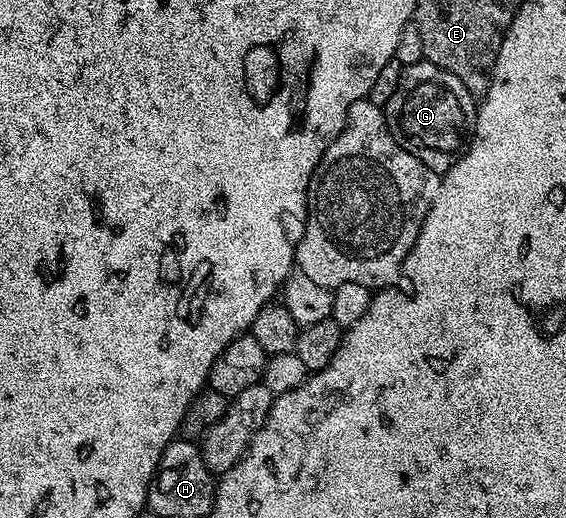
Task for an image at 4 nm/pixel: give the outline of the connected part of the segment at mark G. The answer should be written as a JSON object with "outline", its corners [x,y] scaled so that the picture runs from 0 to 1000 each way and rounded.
{"outline":[[[751,112],[712,129],[707,166],[700,166],[700,181],[693,181],[693,189],[678,205],[678,214],[686,251],[693,251],[693,266],[700,266],[700,274],[714,282],[714,290],[721,290],[728,305],[742,305],[749,320],[756,320],[765,332],[776,336],[790,332],[823,295],[837,259],[837,237],[845,226],[841,187],[827,174],[827,166],[820,166],[820,158],[806,151],[806,143],[792,143],[792,135],[770,127],[761,116]]]}

